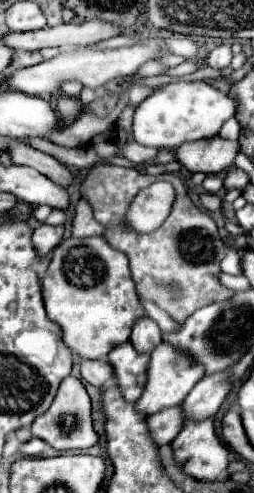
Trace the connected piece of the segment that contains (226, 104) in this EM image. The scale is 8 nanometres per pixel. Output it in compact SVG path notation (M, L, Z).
M205 81L167 83L155 89L145 101L137 105L133 117L133 139L145 147L155 149L179 147L187 141L199 141L217 135L221 125L233 115L235 115L233 99L213 89Z

